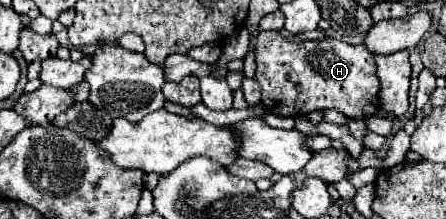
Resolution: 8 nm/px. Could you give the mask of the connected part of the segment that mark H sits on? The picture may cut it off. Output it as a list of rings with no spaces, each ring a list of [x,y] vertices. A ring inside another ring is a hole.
[[[261,30],[255,40],[255,80],[261,86],[261,104],[267,112],[277,116],[307,116],[313,110],[333,108],[347,118],[367,120],[379,112],[379,80],[375,76],[375,62],[365,46],[351,46],[335,38],[307,40],[299,44],[287,42],[279,32]]]

